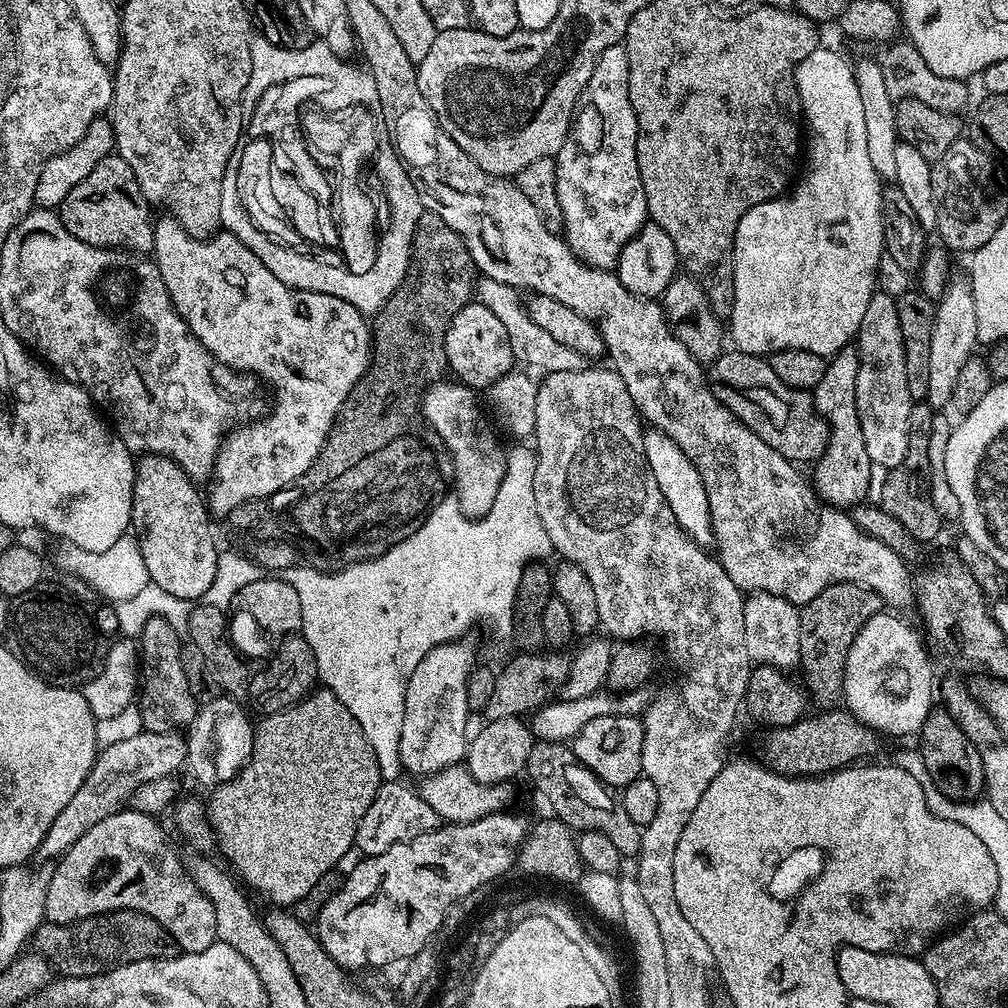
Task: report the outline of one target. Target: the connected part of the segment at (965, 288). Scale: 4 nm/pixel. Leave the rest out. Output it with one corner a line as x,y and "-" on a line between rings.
953,279
938,301
938,315
934,322
934,338
930,338
930,390
927,403
933,409
944,410
952,403
954,382
958,370
977,351
976,319
972,286
967,279

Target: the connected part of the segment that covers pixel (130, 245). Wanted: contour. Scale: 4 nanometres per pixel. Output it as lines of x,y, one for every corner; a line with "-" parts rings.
118,155
102,158
70,194
62,201
58,215
62,226
91,248
118,248
137,254
151,253
154,246
154,216
151,216
148,199
134,178
134,170

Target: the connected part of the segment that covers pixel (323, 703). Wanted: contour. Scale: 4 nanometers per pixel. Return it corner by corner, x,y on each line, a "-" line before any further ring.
320,686
308,693
304,699
299,700
297,704
289,704
286,708
279,708
277,712
267,713
264,720
255,725
254,742
252,743
252,753
250,758
244,763
238,775
233,776
225,784
219,785
212,796
212,801
207,801
208,818
212,822
212,828
216,832
216,843
219,851
224,851
225,856
232,862
235,875
239,877
245,885
249,884
256,892
261,892
268,900
273,900
276,906
293,906
303,896
314,887
314,882
322,877
326,871
335,869
347,857
348,852
356,843
356,831
360,825
360,819
366,814
366,810
374,802
376,792
380,789
382,777
380,767
374,758
374,750
370,742
366,742
366,734
362,734
362,726
342,706
342,702
328,688

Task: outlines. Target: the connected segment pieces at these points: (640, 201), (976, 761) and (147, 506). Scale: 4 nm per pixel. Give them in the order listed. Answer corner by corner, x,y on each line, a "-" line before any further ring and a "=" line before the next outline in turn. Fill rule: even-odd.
619,43
602,50
594,66
594,74
590,74
590,82
580,94
568,140
554,157
558,206
564,219
563,239
578,259
591,264
593,268
615,269
626,242
634,238
638,229
649,219
648,203
636,157
637,134
636,115
628,97
628,51
624,49
623,43
=
935,707
928,713
927,720
918,733
920,748
918,754
923,758
928,776
951,800
975,800
984,792
984,771
982,758
974,750
974,742
962,734
962,726
943,707
=
144,454
135,465
130,528
142,550
149,581
178,598
199,601
214,581
219,558
205,497
170,458

